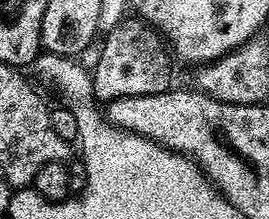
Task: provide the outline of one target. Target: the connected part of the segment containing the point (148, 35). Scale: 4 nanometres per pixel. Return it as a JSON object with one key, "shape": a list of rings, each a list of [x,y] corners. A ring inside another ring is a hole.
{"shape":[[[135,16],[125,17],[112,31],[103,35],[99,46],[100,59],[97,60],[96,67],[91,67],[90,73],[93,95],[101,103],[107,104],[119,98],[165,94],[173,85],[173,55],[165,39],[144,19]]]}

